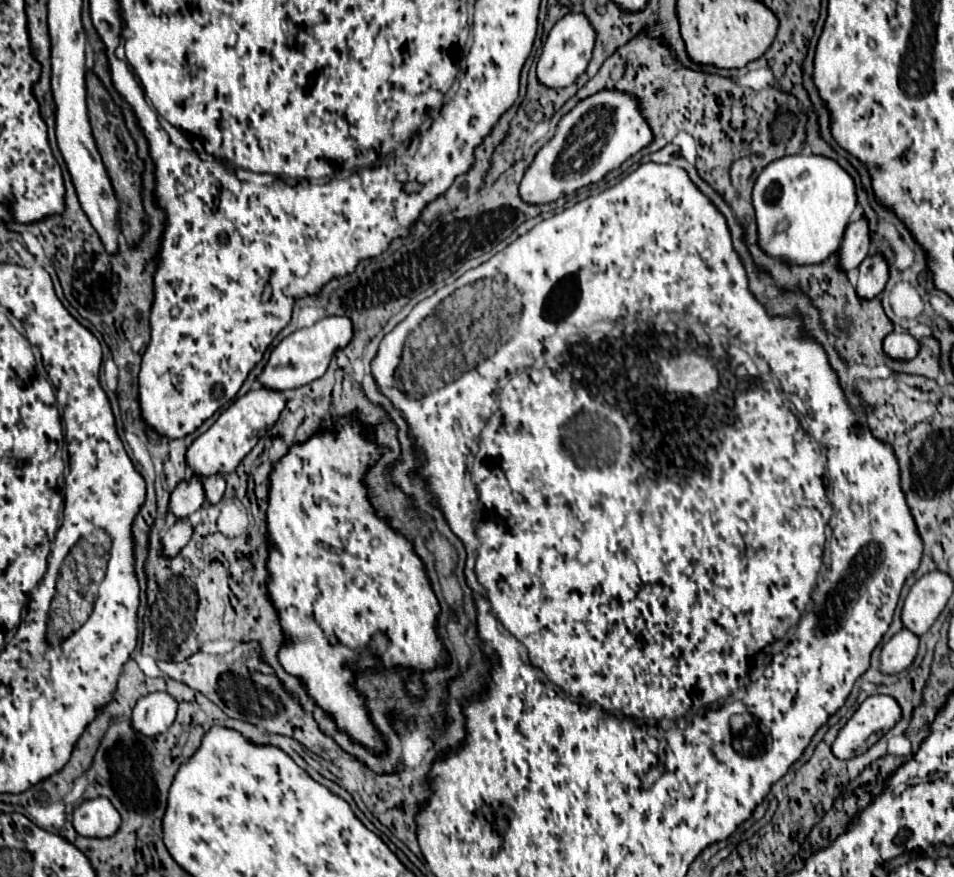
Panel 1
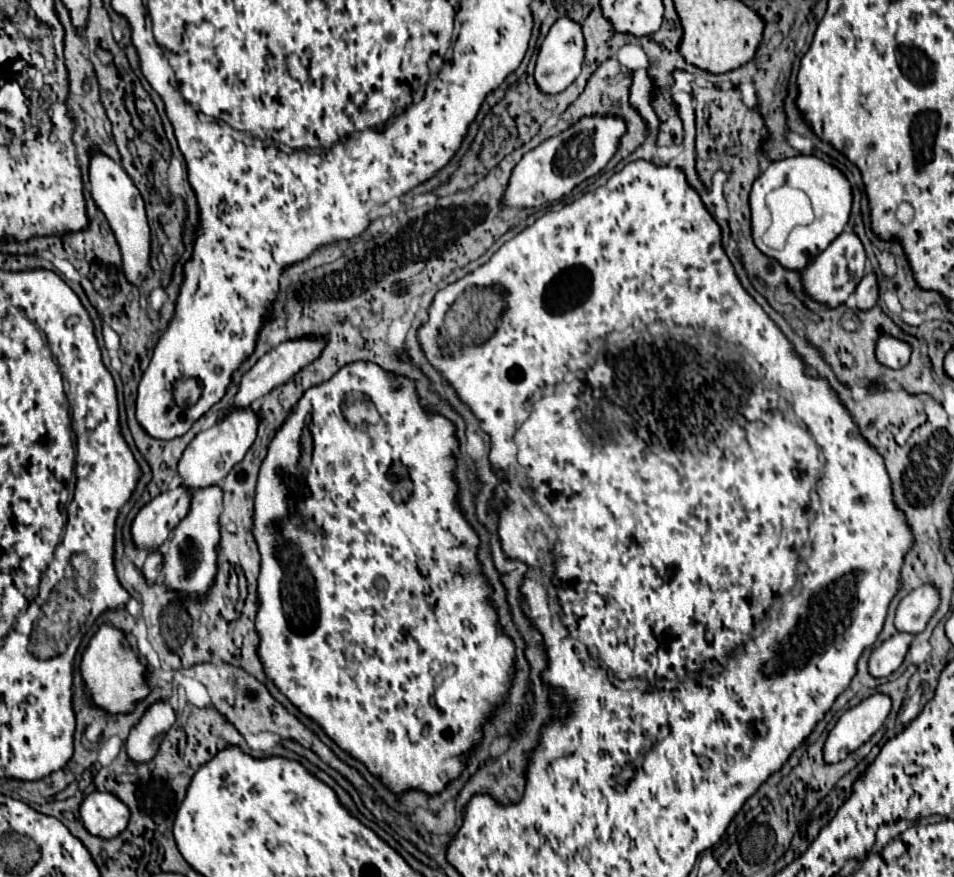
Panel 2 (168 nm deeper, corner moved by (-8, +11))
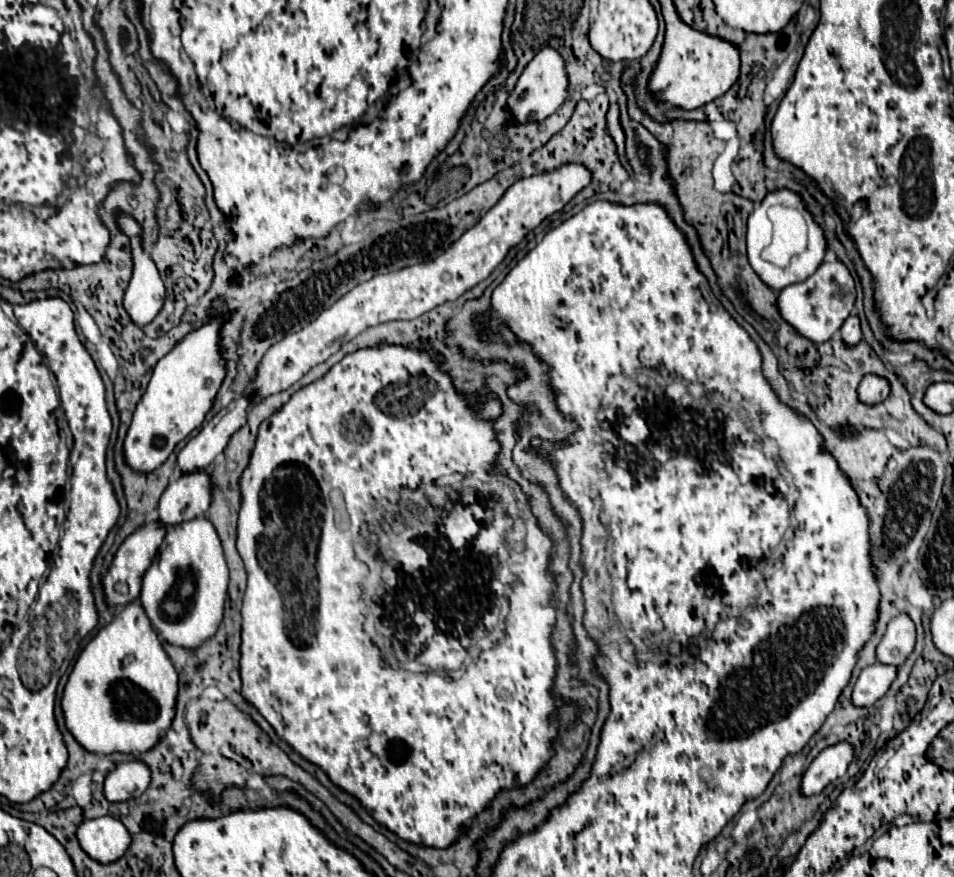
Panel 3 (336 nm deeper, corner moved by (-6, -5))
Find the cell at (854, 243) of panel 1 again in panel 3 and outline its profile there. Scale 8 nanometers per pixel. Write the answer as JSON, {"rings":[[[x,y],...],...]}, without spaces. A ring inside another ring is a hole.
{"rings":[[[826,262],[822,264],[812,276],[808,276],[804,282],[790,284],[778,294],[778,310],[780,316],[804,338],[810,342],[826,342],[832,338],[834,332],[840,330],[844,320],[852,314],[856,300],[856,288],[854,280],[848,272],[848,268],[842,262]]]}

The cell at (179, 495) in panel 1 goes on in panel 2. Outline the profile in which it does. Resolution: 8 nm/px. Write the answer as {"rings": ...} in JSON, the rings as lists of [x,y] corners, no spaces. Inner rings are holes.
{"rings":[[[184,486],[156,496],[134,518],[134,542],[140,548],[156,550],[162,542],[168,540],[172,528],[176,528],[176,524],[188,516],[188,500],[192,500],[192,492],[188,492]]]}

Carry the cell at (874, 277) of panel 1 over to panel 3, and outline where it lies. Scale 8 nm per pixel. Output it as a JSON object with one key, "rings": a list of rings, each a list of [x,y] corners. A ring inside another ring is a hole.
{"rings":[[[850,316],[842,328],[840,328],[840,334],[842,334],[842,340],[846,346],[854,346],[862,340],[862,330],[860,330],[860,320],[856,316]]]}

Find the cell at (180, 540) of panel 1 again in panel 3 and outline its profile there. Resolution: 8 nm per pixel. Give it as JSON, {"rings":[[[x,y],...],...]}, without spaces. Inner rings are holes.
{"rings":[[[136,602],[100,628],[82,648],[62,694],[64,722],[70,734],[94,754],[144,754],[168,732],[178,698],[178,672]]]}

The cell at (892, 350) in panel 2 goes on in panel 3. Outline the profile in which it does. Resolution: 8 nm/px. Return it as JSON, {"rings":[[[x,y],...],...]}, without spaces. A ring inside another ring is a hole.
{"rings":[[[868,374],[862,378],[860,386],[858,386],[858,400],[862,400],[862,404],[866,406],[874,406],[880,404],[882,400],[886,400],[890,394],[890,384],[874,374]]]}

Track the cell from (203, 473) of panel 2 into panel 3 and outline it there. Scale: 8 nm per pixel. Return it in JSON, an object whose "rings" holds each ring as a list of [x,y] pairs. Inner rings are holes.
{"rings":[[[204,472],[186,474],[170,482],[158,502],[158,522],[176,526],[202,516],[212,498],[210,478]]]}

